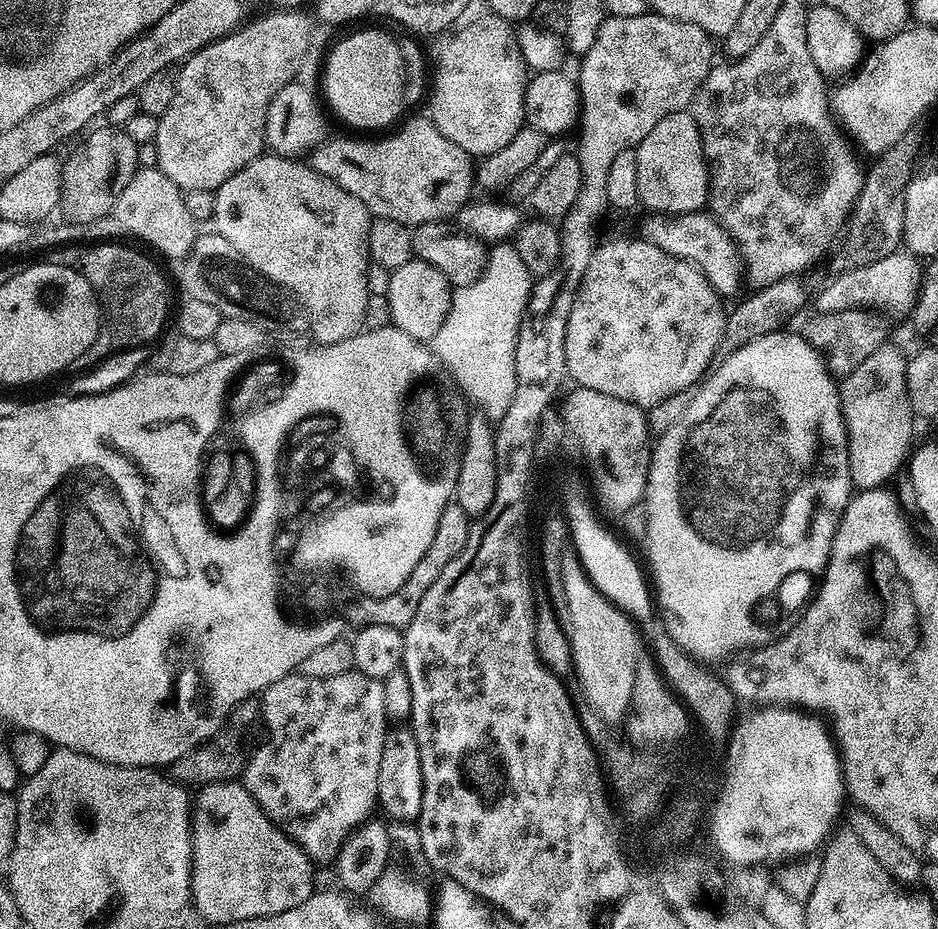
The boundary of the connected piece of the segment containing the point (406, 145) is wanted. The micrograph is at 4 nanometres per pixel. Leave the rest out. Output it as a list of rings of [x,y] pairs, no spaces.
[[[431,118],[406,120],[392,130],[397,132],[377,135],[380,136],[377,140],[351,140],[348,136],[333,135],[310,154],[310,167],[318,175],[334,181],[342,190],[354,194],[354,198],[366,205],[373,217],[394,218],[394,222],[409,226],[455,217],[470,200],[473,157],[462,150],[462,146],[454,146],[454,142],[450,142],[450,138],[438,130]]]

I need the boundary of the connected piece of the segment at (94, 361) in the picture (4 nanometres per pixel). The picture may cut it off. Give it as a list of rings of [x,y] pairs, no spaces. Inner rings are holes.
[[[96,244],[93,248],[85,247],[78,270],[86,282],[90,282],[100,304],[100,329],[90,350],[78,354],[73,362],[73,373],[80,374],[94,368],[115,352],[151,345],[151,340],[155,341],[165,331],[164,319],[170,316],[168,284],[154,261],[120,244]]]

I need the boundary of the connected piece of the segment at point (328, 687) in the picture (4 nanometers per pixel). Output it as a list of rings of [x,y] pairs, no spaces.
[[[353,670],[346,674],[338,674],[338,678],[306,678],[299,674],[293,674],[274,682],[262,693],[264,701],[262,699],[259,701],[258,712],[262,720],[264,716],[264,728],[268,731],[268,741],[253,756],[247,757],[242,769],[242,783],[244,789],[254,798],[254,802],[258,802],[261,810],[271,818],[272,823],[308,856],[313,865],[331,865],[340,853],[340,848],[348,841],[348,837],[356,832],[361,825],[367,824],[369,820],[373,819],[375,812],[372,811],[377,811],[378,766],[382,766],[382,750],[386,739],[386,727],[384,728],[386,717],[382,702],[383,689],[384,685],[381,681]]]

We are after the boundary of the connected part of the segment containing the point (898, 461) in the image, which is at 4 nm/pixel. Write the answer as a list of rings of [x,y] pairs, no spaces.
[[[884,342],[869,353],[853,372],[843,377],[842,383],[839,385],[838,416],[842,421],[842,431],[846,437],[846,449],[848,448],[846,475],[851,478],[853,489],[867,490],[885,487],[889,483],[887,480],[903,464],[905,467],[906,461],[909,459],[910,449],[913,447],[912,423],[914,423],[914,417],[911,408],[908,407],[905,378],[905,353],[900,353],[898,349],[891,348],[888,342]]]

